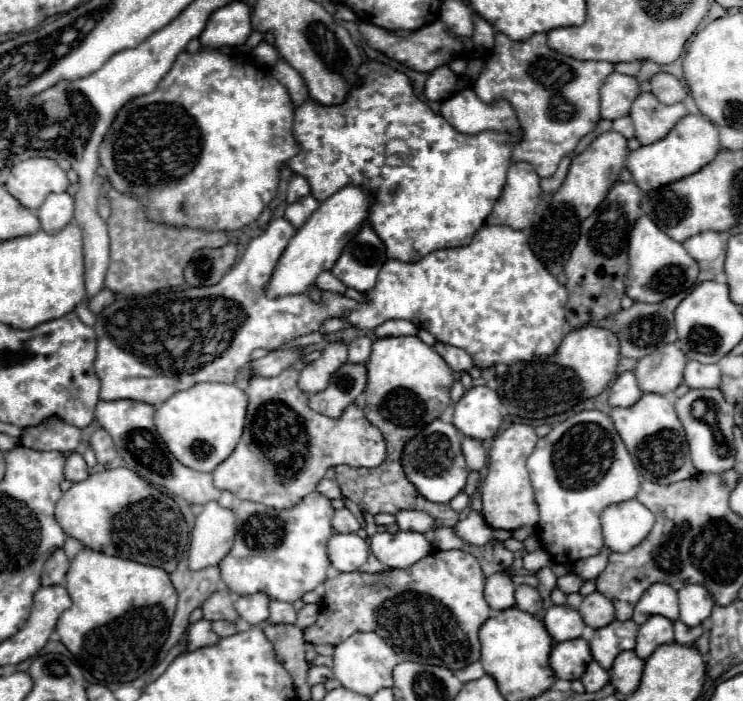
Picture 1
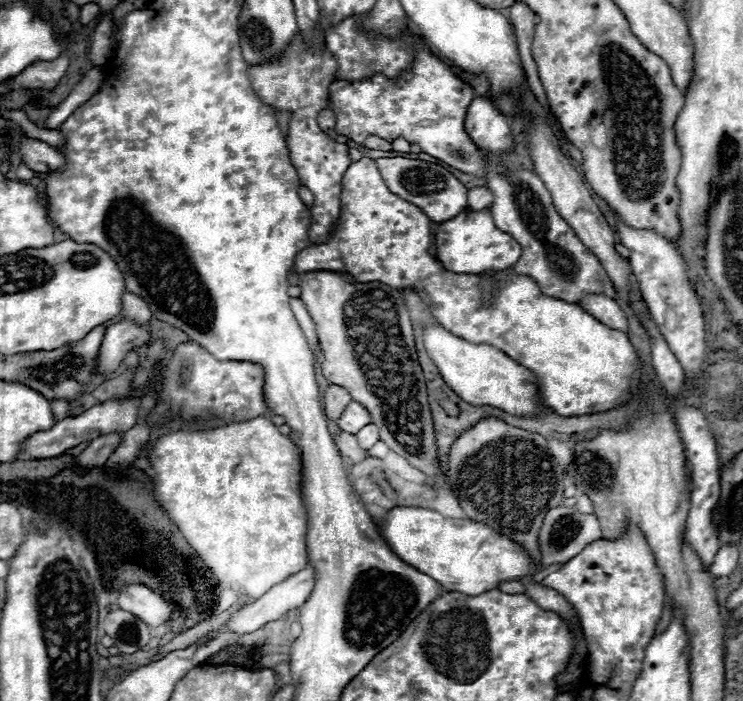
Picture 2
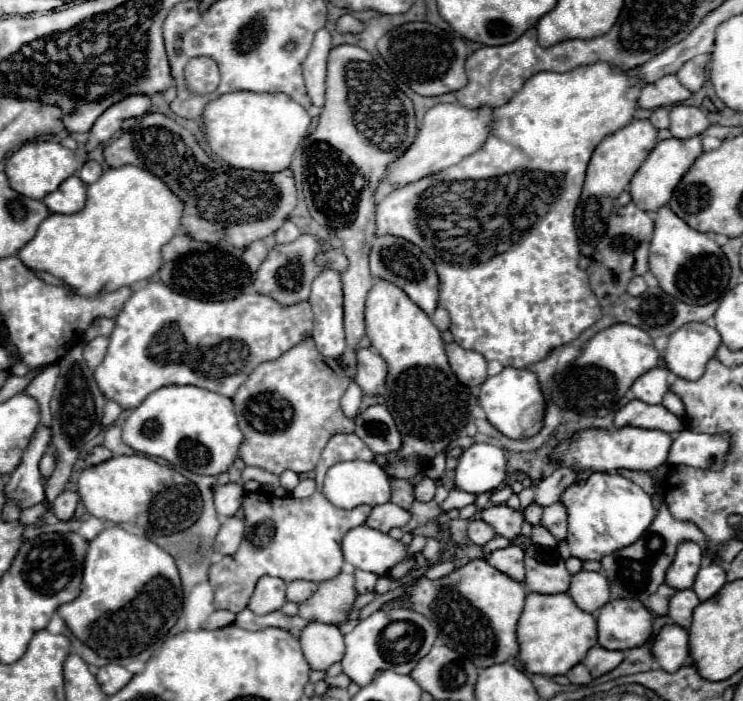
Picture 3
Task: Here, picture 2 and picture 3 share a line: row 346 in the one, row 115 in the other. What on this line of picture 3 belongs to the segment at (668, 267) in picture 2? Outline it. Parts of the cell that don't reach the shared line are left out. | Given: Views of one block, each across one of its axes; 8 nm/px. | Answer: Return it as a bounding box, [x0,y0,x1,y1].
[670,106,710,138]

